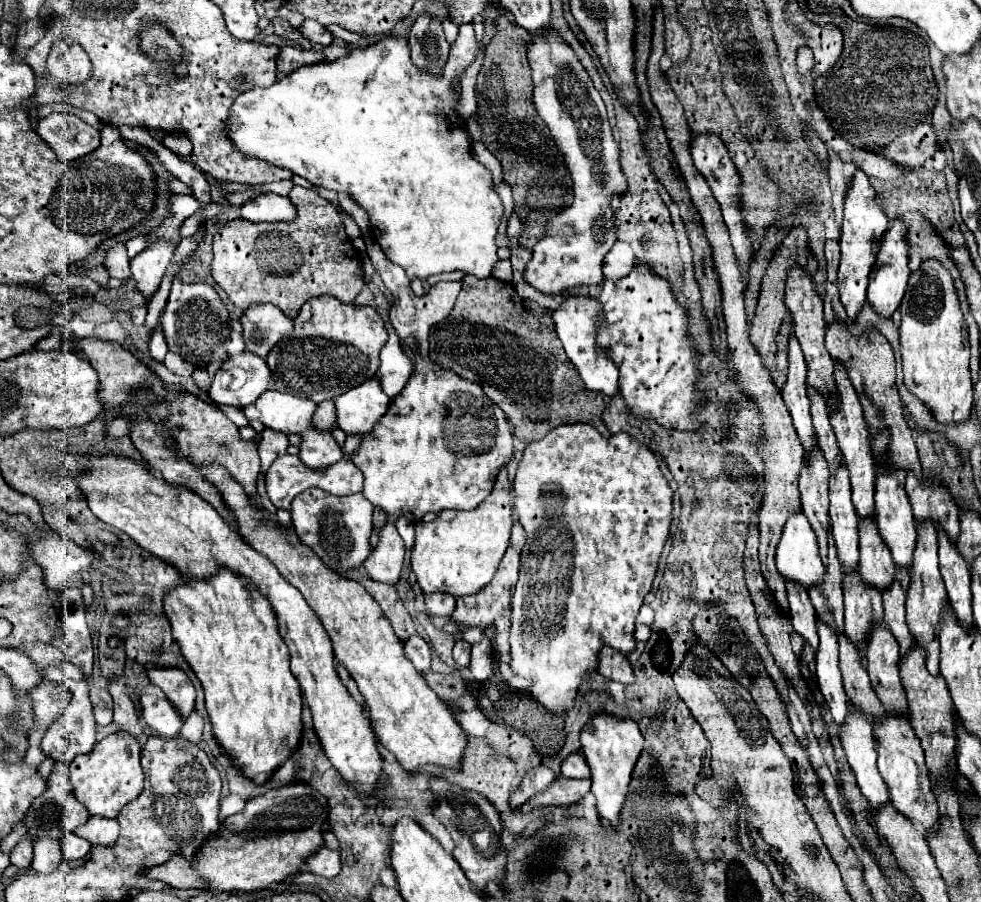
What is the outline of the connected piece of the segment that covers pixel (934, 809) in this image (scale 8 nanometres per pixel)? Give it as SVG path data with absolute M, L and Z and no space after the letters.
M887 714L887 718L881 718L873 726L873 736L877 742L877 754L879 754L879 772L889 786L891 804L893 808L909 818L911 822L921 824L927 832L939 830L939 806L935 802L935 794L931 790L931 780L925 766L923 748L919 744L919 738L915 736L911 724L907 718L897 718L893 714Z

